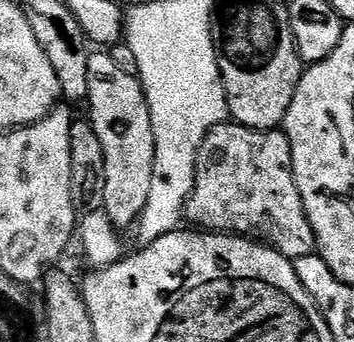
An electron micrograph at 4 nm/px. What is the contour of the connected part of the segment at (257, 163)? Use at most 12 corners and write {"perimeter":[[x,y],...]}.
{"perimeter":[[283,129],[198,148],[193,227],[293,260],[316,250]]}

